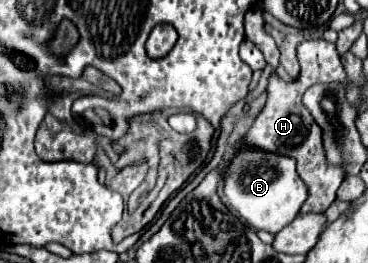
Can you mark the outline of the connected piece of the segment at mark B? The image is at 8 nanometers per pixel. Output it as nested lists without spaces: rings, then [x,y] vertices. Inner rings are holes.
[[[241,146],[227,164],[223,176],[223,194],[227,208],[247,228],[277,234],[299,214],[299,208],[307,198],[307,188],[295,170],[295,158]]]

